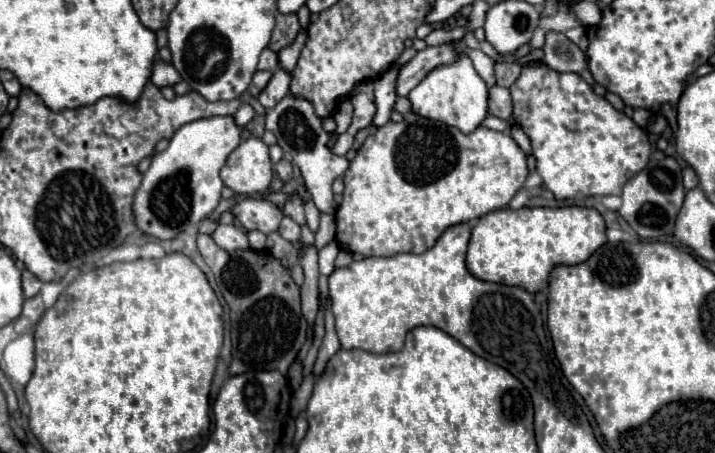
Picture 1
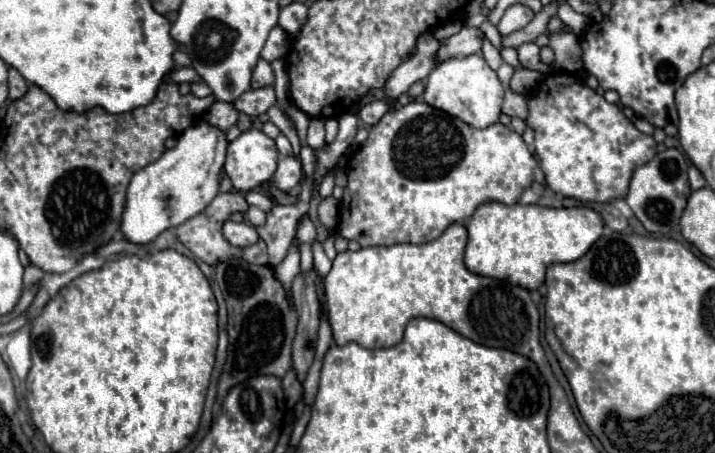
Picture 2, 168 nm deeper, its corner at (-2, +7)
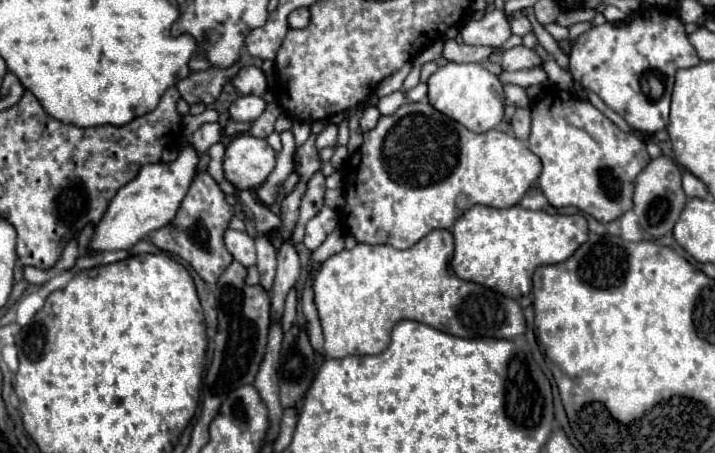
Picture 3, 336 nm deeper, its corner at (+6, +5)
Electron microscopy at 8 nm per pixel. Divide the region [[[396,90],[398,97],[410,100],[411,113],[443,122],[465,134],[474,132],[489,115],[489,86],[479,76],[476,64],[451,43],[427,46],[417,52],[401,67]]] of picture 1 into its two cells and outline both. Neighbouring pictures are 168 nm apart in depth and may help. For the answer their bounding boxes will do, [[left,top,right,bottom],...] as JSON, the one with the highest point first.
[[397,43,464,97],[408,55,489,134]]

